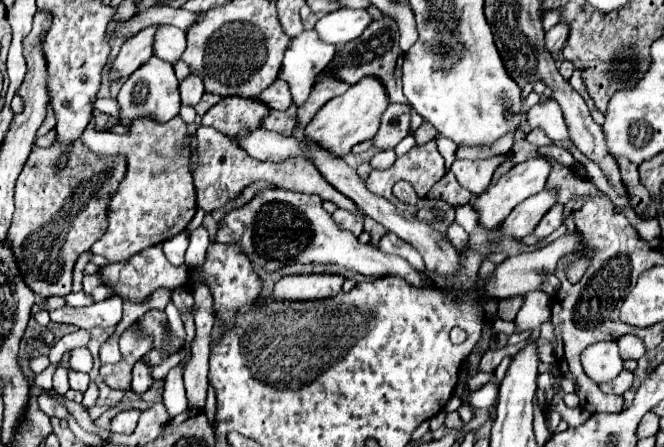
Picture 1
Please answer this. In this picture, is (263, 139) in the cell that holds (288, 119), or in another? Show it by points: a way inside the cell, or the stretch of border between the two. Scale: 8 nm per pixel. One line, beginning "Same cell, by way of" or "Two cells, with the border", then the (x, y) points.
Two cells, with the border (261, 127), (277, 132), (282, 136), (288, 137), (292, 135)

